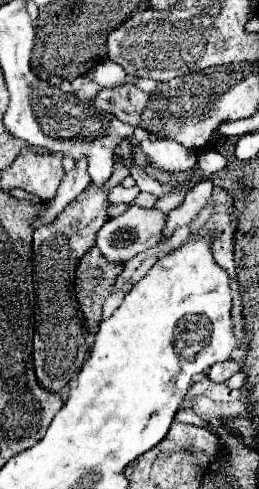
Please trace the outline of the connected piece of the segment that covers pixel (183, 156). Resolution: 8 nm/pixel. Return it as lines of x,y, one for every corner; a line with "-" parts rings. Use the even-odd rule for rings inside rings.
161,139
161,141
141,141
139,147
149,157
149,163
171,173
187,171
197,163
195,151
183,147
177,141

